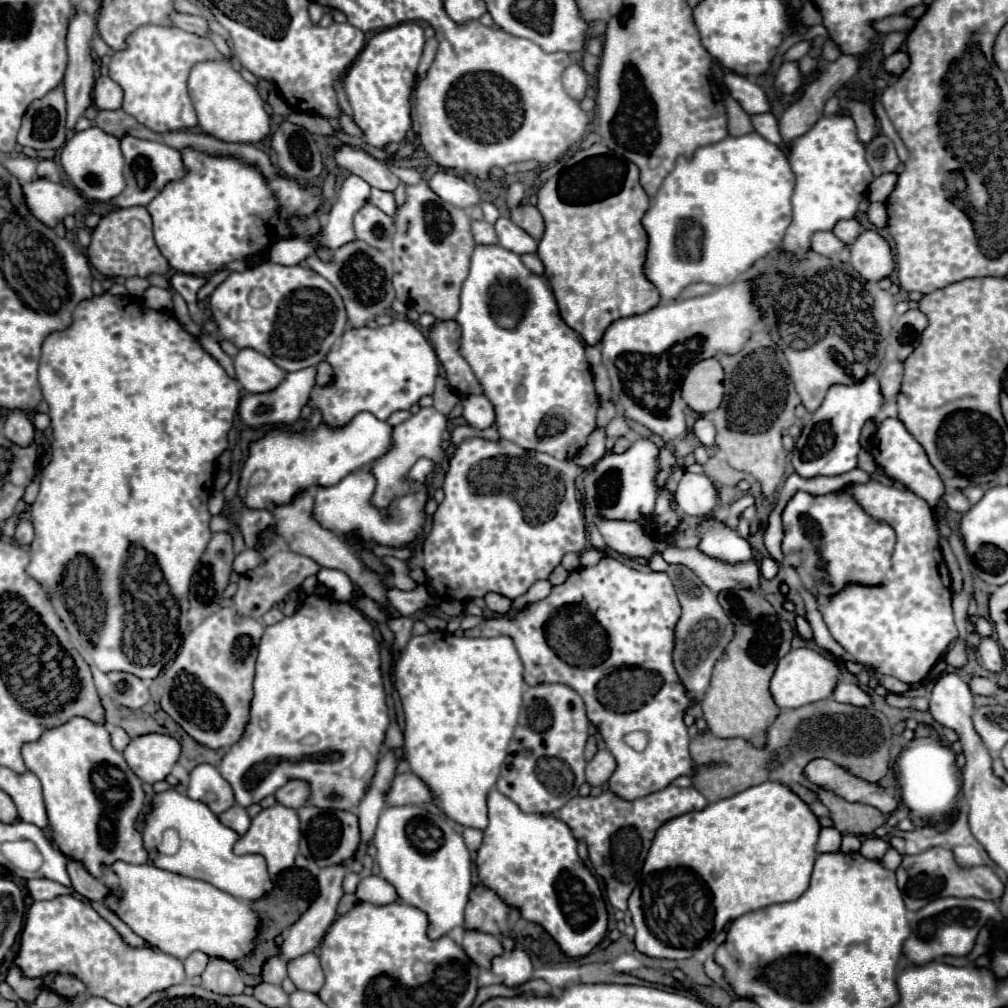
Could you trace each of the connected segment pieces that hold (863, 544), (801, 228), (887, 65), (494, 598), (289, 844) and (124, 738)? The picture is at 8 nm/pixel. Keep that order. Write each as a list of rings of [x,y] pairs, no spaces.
[[[846,489],[832,491],[832,503],[830,503],[828,495],[814,497],[810,493],[798,491],[788,501],[788,505],[782,513],[782,523],[784,523],[784,541],[782,541],[784,563],[796,569],[802,587],[808,589],[812,595],[816,595],[818,599],[832,597],[832,595],[840,593],[846,585],[876,587],[876,585],[882,585],[888,581],[890,557],[894,551],[896,533],[886,521],[878,521],[870,513],[866,513]]]
[[[850,115],[820,117],[810,131],[788,145],[788,151],[796,187],[792,195],[792,223],[780,247],[786,253],[802,255],[810,249],[810,237],[816,231],[832,231],[840,219],[856,217],[874,175],[864,159],[864,143],[860,143]]]
[[[896,51],[894,55],[884,59],[884,69],[892,75],[902,75],[908,69],[908,63],[910,63],[908,55],[904,51]]]
[[[498,593],[484,595],[484,601],[486,601],[488,609],[494,611],[494,613],[506,613],[510,609],[510,599],[504,597],[504,595],[498,595]]]
[[[276,805],[260,811],[248,829],[246,835],[240,837],[240,841],[234,845],[234,853],[238,855],[248,855],[248,853],[258,853],[266,859],[270,875],[278,875],[284,869],[290,869],[294,865],[294,859],[298,855],[298,841],[300,841],[300,821],[296,809]]]
[[[116,727],[116,729],[110,733],[110,737],[112,737],[112,747],[114,747],[116,751],[124,751],[124,747],[130,743],[128,733],[126,733],[124,729],[120,729],[120,727]]]

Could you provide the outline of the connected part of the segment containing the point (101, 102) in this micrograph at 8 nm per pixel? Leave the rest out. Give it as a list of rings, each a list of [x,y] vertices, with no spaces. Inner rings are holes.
[[[102,75],[96,79],[94,105],[98,109],[120,109],[122,99],[124,99],[124,91],[116,81],[112,81],[108,75]]]

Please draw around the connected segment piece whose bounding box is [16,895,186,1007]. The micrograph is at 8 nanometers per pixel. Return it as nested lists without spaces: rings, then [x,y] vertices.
[[[74,895],[32,903],[26,913],[16,965],[26,977],[72,973],[88,985],[90,993],[122,1007],[138,1005],[148,995],[180,985],[186,979],[180,959],[152,947],[128,947],[108,921]]]

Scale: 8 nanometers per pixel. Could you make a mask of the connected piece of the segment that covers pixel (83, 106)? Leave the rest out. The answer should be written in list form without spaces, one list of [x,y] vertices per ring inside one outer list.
[[[76,11],[70,27],[68,27],[68,65],[66,65],[66,75],[64,75],[64,87],[66,87],[66,103],[68,103],[68,119],[66,127],[74,129],[76,121],[86,113],[86,109],[92,105],[92,87],[94,87],[94,67],[92,67],[92,57],[90,57],[90,43],[92,43],[92,33],[94,33],[94,21],[90,15],[84,11]]]

